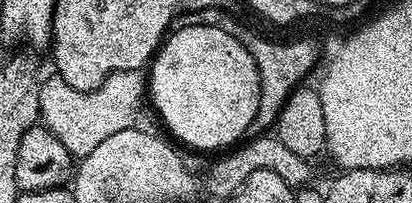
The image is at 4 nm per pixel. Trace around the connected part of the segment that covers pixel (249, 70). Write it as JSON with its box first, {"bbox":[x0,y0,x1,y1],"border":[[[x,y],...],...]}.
{"bbox":[149,25,259,152],"border":[[[193,25],[172,30],[150,71],[149,99],[155,102],[164,125],[181,142],[199,151],[222,152],[247,135],[259,104],[259,70],[249,49],[225,29]]]}

